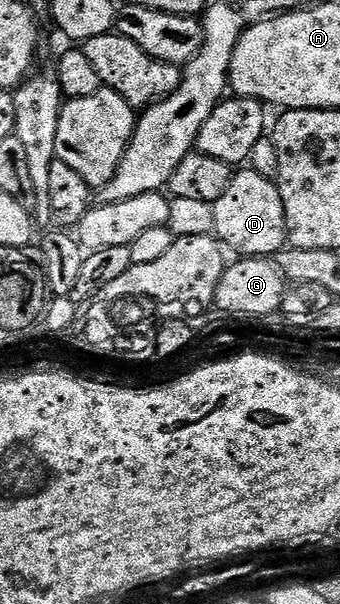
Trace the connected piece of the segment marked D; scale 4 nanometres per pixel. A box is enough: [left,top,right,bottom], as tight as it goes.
[213,167,287,257]

